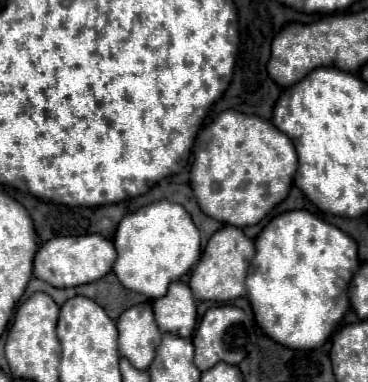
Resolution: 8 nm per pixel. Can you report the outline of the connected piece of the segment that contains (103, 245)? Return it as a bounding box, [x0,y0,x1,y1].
[34,235,114,289]

